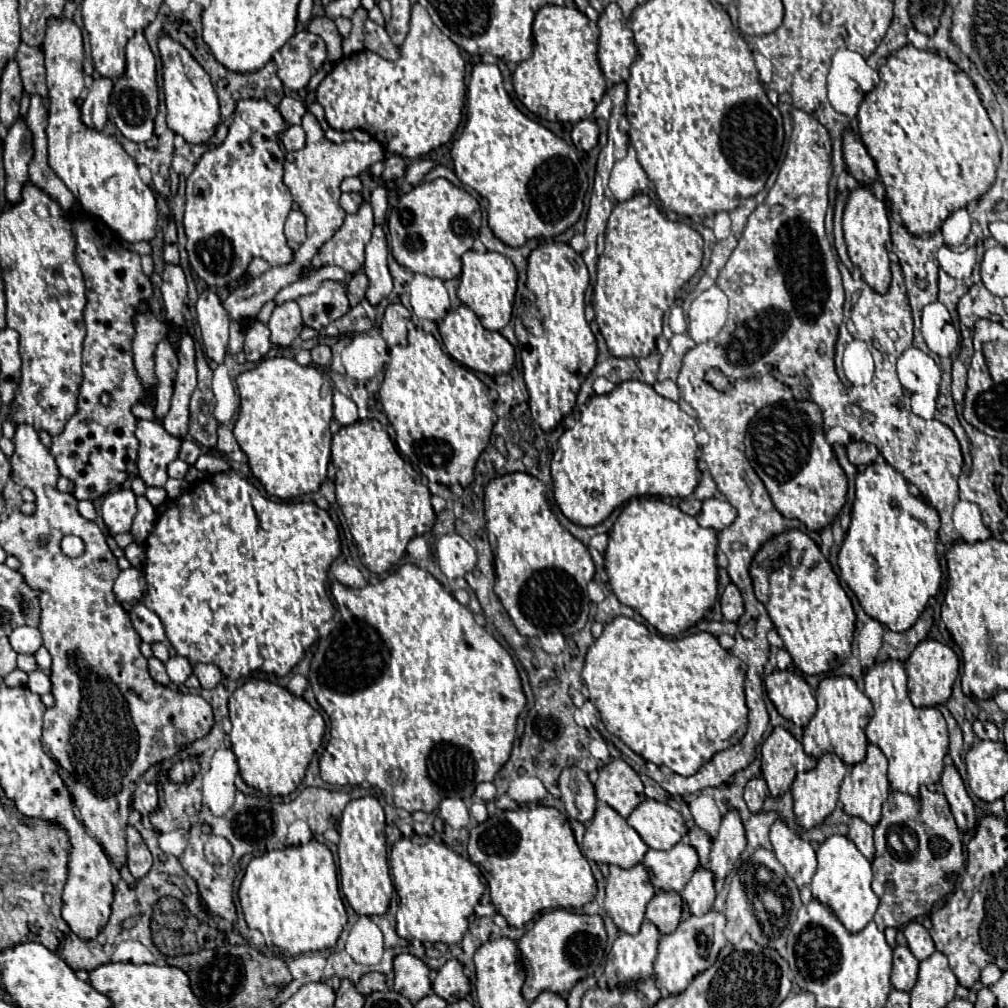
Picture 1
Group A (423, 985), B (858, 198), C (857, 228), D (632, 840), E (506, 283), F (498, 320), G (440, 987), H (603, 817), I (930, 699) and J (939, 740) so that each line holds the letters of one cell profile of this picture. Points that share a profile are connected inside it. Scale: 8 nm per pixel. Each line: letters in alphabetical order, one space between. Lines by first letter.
A
B C
D H
E F
G
I
J

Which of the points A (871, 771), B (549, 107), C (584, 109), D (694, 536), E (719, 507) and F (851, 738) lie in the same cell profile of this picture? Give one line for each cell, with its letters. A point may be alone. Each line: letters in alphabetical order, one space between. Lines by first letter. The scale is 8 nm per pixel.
A
B C
D
E
F

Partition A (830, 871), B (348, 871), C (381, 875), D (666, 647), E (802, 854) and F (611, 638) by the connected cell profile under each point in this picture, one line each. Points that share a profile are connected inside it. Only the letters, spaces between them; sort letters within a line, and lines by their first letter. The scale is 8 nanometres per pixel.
A
B C
D F
E

